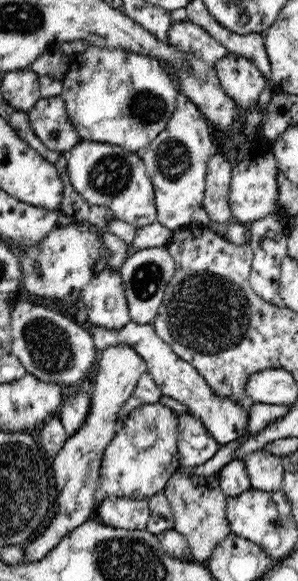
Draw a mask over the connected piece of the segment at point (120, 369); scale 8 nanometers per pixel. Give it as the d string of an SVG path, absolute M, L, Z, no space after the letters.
M127 345L110 346L99 353L98 374L95 376L93 389L89 395L87 416L81 428L65 441L61 450L51 460L51 475L55 477L55 484L57 484L59 512L53 518L51 526L25 547L29 561L42 560L50 551L53 551L63 536L76 530L77 526L94 519L97 508L94 494L101 484L100 464L105 449L118 433L117 426L122 425L120 408L132 396L138 380L145 371L145 361L137 355L137 351Z

